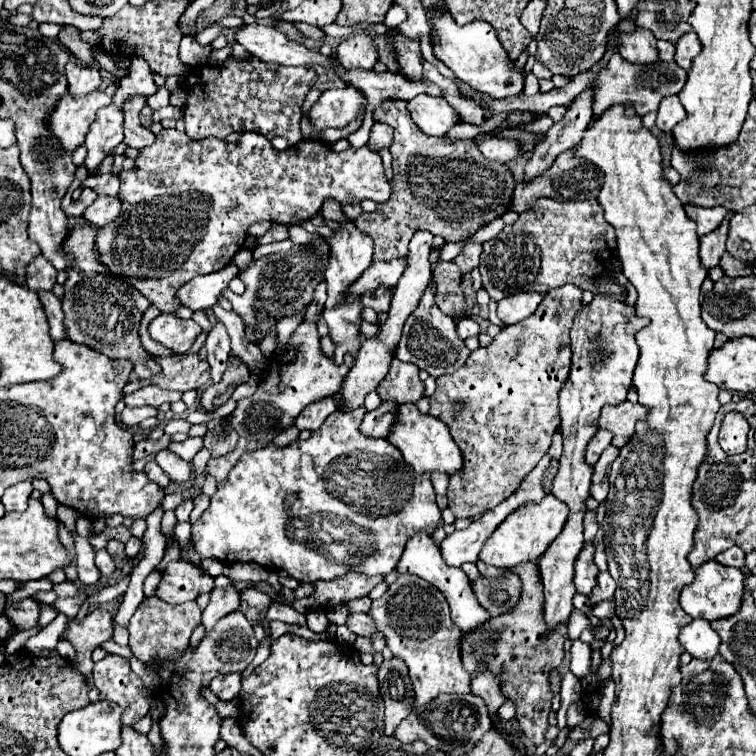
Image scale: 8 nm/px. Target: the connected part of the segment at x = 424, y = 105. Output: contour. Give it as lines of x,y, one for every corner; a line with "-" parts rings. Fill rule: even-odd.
417,95
407,101
411,119
427,135
445,135
457,123
457,111
445,101
445,97

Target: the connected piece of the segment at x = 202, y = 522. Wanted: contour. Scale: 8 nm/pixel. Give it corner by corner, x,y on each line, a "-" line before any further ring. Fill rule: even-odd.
359,407
355,413
335,411
331,417
325,419
325,423
317,431
311,433
311,437
307,441
297,439
287,447
267,445
263,449
243,453
241,459
231,469
229,477
217,485
217,491
211,497
209,509
203,511
199,521
193,525
193,541
195,541
195,549
201,555
201,559
213,557
213,559
219,559
223,563
251,561
251,563
259,563
263,567
269,567
273,571
285,571
289,577
297,579
299,583
315,583
319,579
333,579
333,577
345,575
347,571
359,571
359,573
367,573
367,575
391,573
395,569
395,565
399,563
399,557
403,553
407,539
411,539
411,535
419,533
423,527
427,527
431,523
439,523
441,511
435,503
435,489
431,485
429,473
419,475
417,471
413,471
409,467
409,481
407,481
407,463
403,463
403,457
399,455
399,451
395,451
395,447
391,447
391,443
387,443
387,439
363,439
359,435
357,425
361,423
363,413
365,413
363,407

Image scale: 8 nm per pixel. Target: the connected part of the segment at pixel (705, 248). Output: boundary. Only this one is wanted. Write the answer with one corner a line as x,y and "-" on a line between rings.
727,213
723,223
715,231
701,237
701,263
705,269
719,265
719,259
725,253
725,241
727,241
727,233
729,233
731,215
733,213

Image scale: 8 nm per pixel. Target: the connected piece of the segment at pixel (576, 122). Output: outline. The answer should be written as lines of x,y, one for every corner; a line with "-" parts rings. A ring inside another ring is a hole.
591,89
577,95
569,105
565,117
545,133
545,139
533,149
529,163
525,165
523,183
533,181
541,173
545,173
559,153
573,149
581,139
591,121

